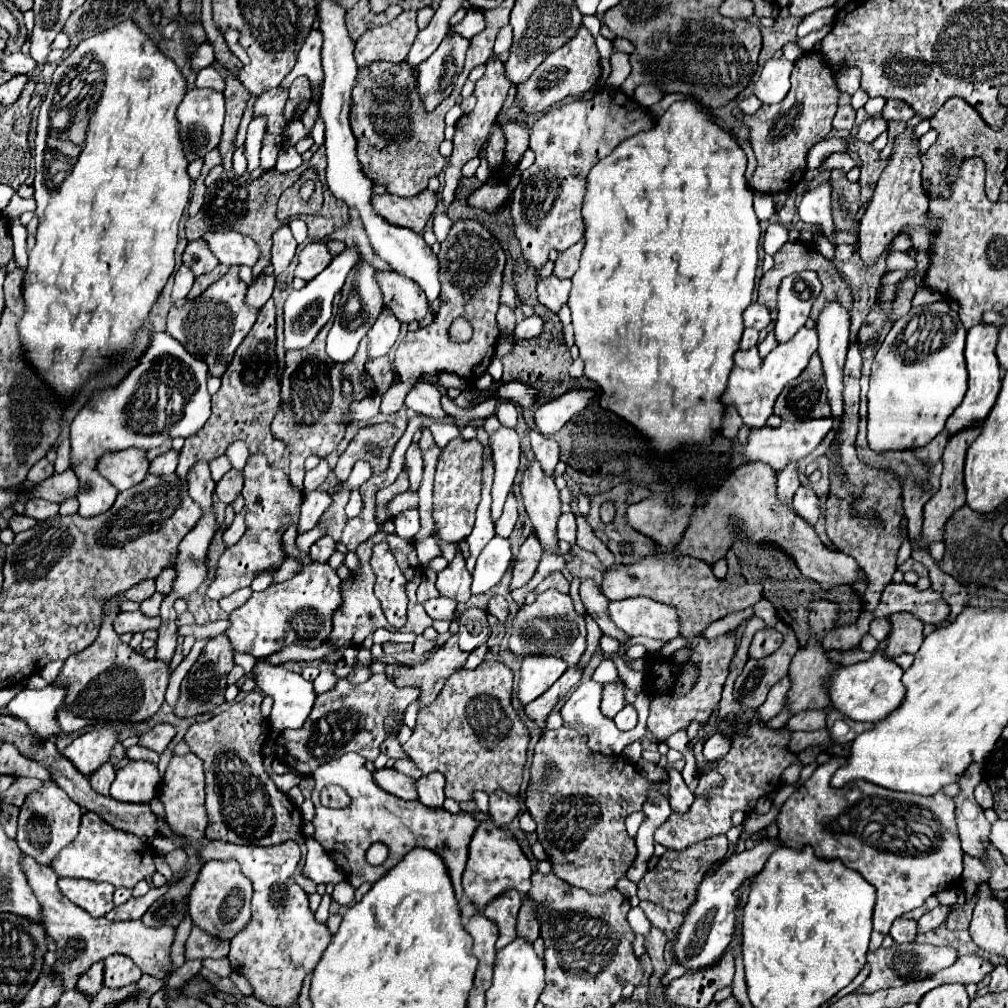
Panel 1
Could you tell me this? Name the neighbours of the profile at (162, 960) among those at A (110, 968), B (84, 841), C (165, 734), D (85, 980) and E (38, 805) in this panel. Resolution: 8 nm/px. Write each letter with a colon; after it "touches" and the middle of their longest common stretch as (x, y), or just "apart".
A: touches (127, 957)
B: touches (54, 871)
C: apart
D: touches (86, 971)
E: touches (36, 861)

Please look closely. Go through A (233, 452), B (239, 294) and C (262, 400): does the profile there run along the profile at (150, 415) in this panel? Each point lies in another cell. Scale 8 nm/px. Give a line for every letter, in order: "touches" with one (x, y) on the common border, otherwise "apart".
A: apart
B: touches (190, 351)
C: touches (205, 422)

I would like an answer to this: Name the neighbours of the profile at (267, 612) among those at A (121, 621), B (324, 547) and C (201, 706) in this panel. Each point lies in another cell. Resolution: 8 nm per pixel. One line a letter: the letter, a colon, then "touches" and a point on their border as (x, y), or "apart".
A: apart
B: touches (320, 561)
C: touches (230, 642)

